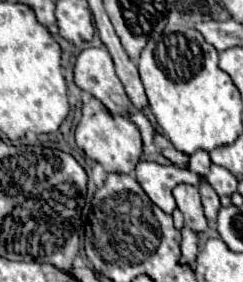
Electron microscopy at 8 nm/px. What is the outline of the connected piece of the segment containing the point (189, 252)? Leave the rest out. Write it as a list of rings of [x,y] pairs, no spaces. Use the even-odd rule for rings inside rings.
[[[183,226],[181,234],[183,234],[183,242],[181,242],[181,262],[193,264],[197,252],[199,252],[199,246],[197,246],[197,242],[199,242],[199,240],[197,240],[197,234],[195,234],[191,228],[187,228],[187,226]]]

